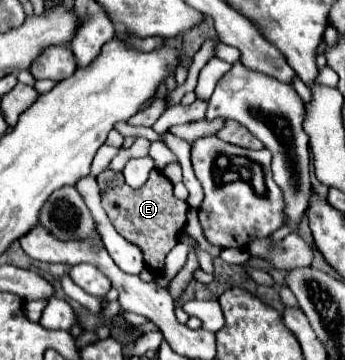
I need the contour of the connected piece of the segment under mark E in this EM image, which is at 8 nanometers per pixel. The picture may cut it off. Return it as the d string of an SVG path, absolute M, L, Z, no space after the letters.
M111 169L99 173L97 181L99 185L107 185L101 187L101 203L117 233L127 241L135 243L137 247L141 247L145 263L151 271L163 271L165 257L177 245L177 235L185 227L185 215L189 209L185 201L179 201L173 195L173 183L169 183L169 179L165 179L165 175L157 169L149 173L149 179L141 189L129 187L125 179L119 173L113 173Z

